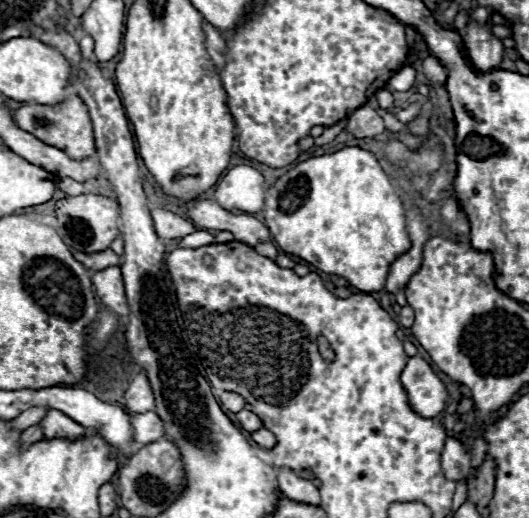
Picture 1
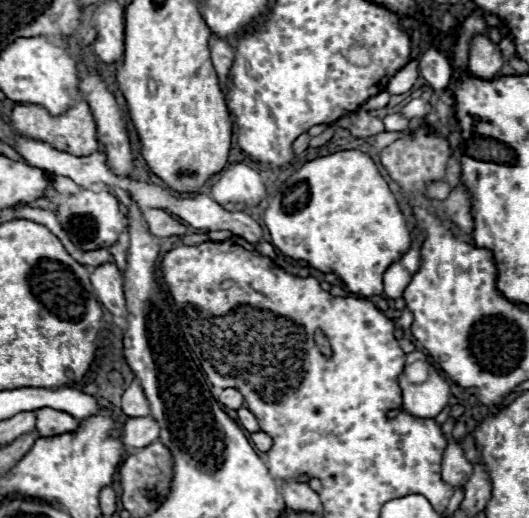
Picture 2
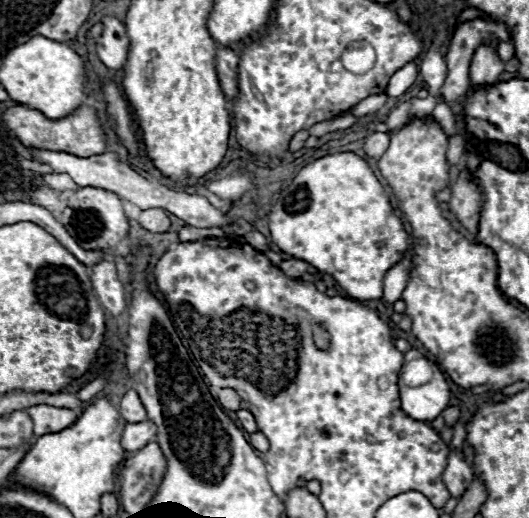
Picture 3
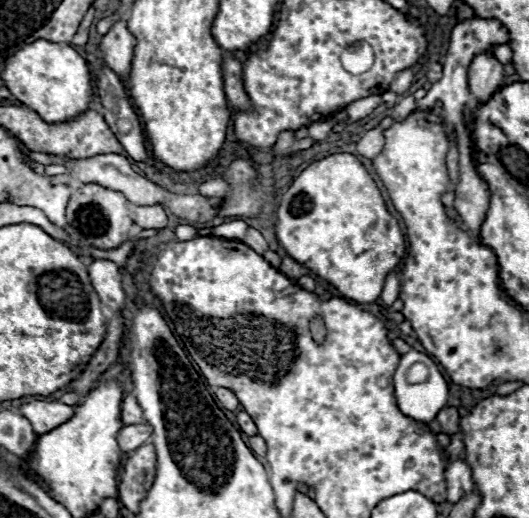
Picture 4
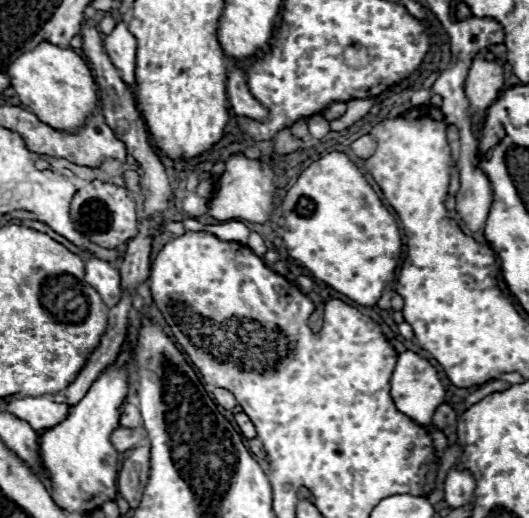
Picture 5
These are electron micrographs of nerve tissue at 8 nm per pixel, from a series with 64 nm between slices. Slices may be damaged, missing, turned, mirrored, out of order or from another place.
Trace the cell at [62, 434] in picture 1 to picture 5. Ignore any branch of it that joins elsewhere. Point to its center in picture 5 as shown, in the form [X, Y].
[41, 414]

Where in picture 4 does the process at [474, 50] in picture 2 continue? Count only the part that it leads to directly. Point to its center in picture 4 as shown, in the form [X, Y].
[486, 75]

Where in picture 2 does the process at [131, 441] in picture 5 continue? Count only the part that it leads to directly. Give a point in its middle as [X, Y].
[139, 433]

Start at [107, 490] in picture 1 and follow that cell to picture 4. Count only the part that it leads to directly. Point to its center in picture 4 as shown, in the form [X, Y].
[110, 509]

